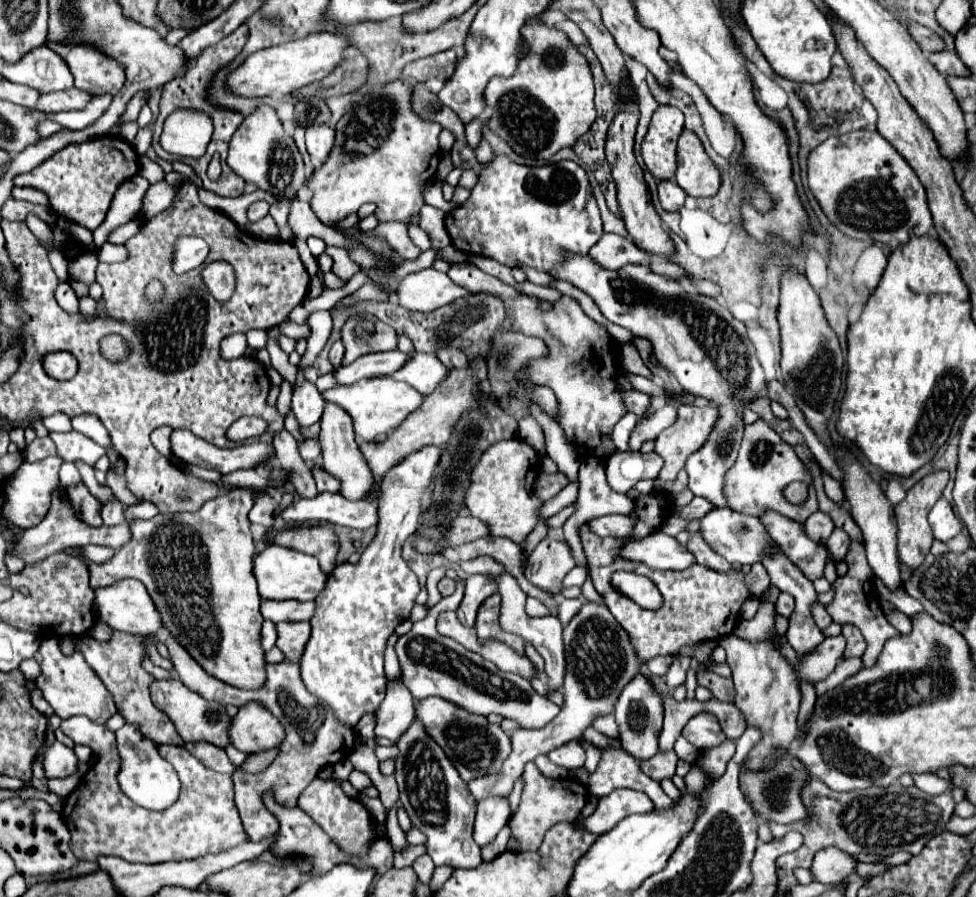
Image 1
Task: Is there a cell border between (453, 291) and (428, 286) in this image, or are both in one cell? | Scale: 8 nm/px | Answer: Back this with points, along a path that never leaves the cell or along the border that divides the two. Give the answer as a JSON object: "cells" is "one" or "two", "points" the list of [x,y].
{"cells":"one","points":[[437,300]]}

